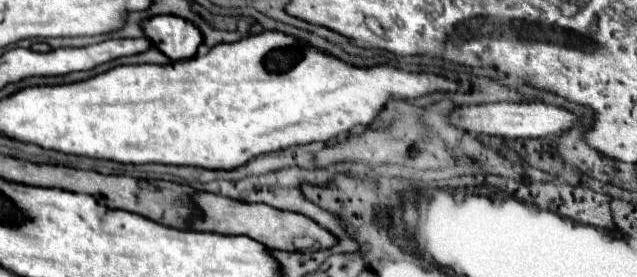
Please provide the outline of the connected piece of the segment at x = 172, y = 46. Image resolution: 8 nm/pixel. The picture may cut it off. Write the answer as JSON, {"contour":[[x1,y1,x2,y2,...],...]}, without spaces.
{"contour":[[154,16,142,26,152,44,156,44,156,48,170,60,194,58,204,42,204,36,196,24,180,16]]}

